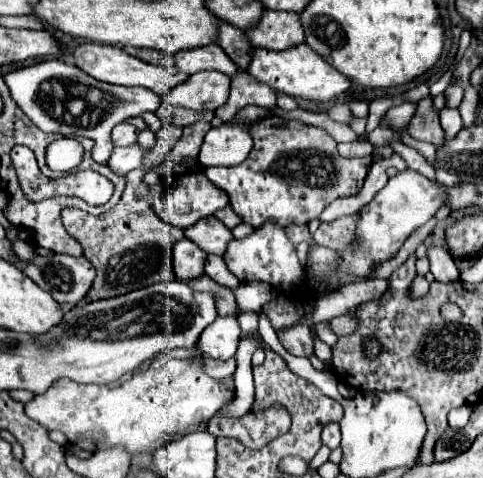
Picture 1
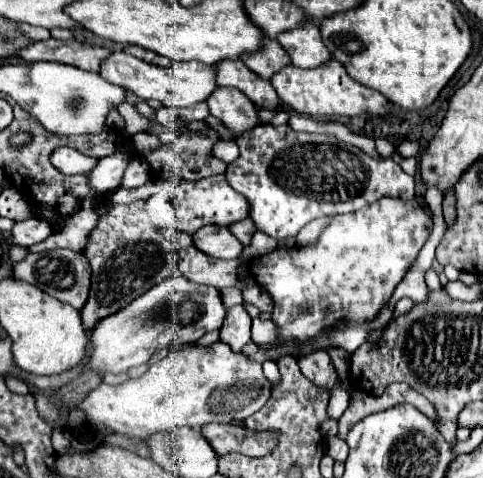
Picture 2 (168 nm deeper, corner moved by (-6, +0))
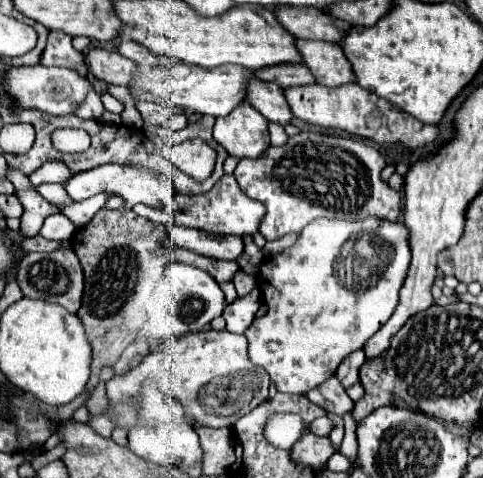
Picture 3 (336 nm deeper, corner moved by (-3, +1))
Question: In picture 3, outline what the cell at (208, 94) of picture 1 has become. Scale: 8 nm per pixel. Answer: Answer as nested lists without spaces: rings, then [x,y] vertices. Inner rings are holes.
[[[251,104],[237,106],[229,116],[217,118],[213,138],[235,158],[259,158],[269,148],[269,122]]]

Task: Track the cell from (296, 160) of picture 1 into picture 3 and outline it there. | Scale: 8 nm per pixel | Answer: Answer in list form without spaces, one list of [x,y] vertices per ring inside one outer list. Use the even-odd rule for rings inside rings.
[[[301,132],[283,148],[271,146],[263,158],[243,158],[233,174],[239,188],[267,208],[259,232],[265,240],[277,240],[303,230],[315,218],[363,220],[375,216],[395,222],[401,214],[401,194],[381,180],[383,168],[383,156],[361,140]]]

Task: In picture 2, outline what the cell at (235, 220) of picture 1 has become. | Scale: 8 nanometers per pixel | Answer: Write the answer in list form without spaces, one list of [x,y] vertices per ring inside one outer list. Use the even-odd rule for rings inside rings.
[[[250,217],[242,219],[240,223],[232,223],[228,229],[234,233],[234,237],[236,237],[236,239],[238,239],[242,245],[248,245],[248,243],[250,243],[250,237],[252,237],[252,233],[256,231],[256,227],[254,227],[254,221],[250,221]]]

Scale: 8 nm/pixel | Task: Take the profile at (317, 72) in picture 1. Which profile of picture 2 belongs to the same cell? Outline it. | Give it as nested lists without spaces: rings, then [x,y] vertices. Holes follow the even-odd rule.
[[[330,59],[330,63],[326,63],[326,67],[314,67],[314,69],[300,69],[294,65],[286,65],[286,67],[282,67],[282,71],[278,71],[270,77],[270,83],[274,85],[278,97],[286,105],[290,105],[298,113],[306,113],[312,117],[330,117],[330,115],[354,117],[354,115],[362,115],[362,113],[386,115],[390,109],[384,95],[350,79],[344,65],[338,63],[336,59]]]

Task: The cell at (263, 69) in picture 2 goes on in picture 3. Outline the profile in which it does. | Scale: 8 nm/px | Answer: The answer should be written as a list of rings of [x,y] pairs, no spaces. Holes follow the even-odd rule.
[[[281,64],[281,66],[271,66],[265,70],[257,70],[255,76],[259,80],[267,80],[267,82],[275,82],[281,88],[285,86],[307,86],[307,84],[315,84],[313,74],[309,72],[307,66],[303,64]]]

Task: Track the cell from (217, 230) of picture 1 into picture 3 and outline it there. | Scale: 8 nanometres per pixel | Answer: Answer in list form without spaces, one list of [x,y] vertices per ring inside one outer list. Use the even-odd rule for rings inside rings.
[[[173,224],[169,228],[169,236],[175,246],[187,248],[195,254],[209,256],[215,260],[237,260],[243,252],[243,240],[235,236],[203,234],[203,230],[191,230],[179,224]]]

